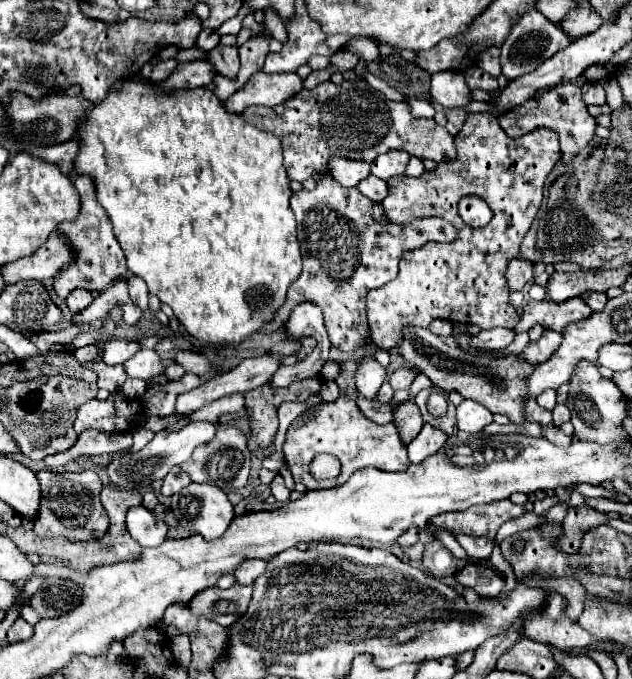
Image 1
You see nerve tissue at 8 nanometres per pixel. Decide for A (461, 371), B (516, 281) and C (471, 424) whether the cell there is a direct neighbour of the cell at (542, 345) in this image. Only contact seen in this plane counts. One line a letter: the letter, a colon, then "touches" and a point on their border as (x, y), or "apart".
A: touches (526, 360)
B: apart
C: apart

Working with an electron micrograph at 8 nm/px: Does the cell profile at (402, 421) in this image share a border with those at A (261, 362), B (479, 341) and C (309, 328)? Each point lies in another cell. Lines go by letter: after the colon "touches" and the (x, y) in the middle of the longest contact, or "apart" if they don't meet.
A: apart
B: apart
C: apart

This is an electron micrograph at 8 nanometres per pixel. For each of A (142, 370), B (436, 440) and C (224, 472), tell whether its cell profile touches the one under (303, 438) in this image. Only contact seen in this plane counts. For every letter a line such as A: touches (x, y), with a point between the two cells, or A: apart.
A: apart
B: touches (407, 453)
C: apart

